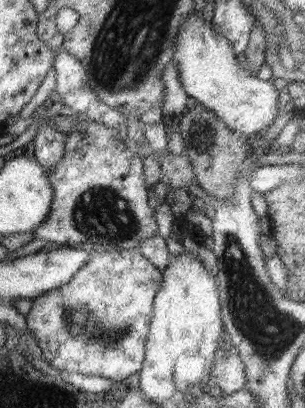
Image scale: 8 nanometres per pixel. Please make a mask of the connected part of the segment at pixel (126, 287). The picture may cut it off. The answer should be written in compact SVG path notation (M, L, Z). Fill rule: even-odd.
M119 249L114 252L103 251L102 253L95 253L95 255L68 281L66 284L50 290L33 299L32 309L26 314L26 326L34 339L38 341L38 347L42 352L42 357L46 362L46 367L51 371L66 371L68 373L82 376L102 376L112 381L134 381L141 371L146 350L146 338L149 334L150 322L154 317L154 297L160 288L163 279L161 270L158 270L141 252L135 250Z

